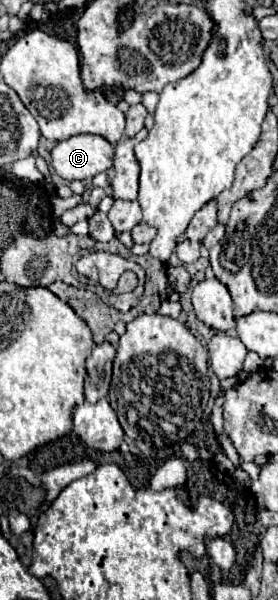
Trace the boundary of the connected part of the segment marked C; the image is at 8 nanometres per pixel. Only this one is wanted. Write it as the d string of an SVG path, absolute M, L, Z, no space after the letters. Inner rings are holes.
M77 134L57 142L51 152L55 172L65 180L91 180L113 166L115 148L103 136Z

